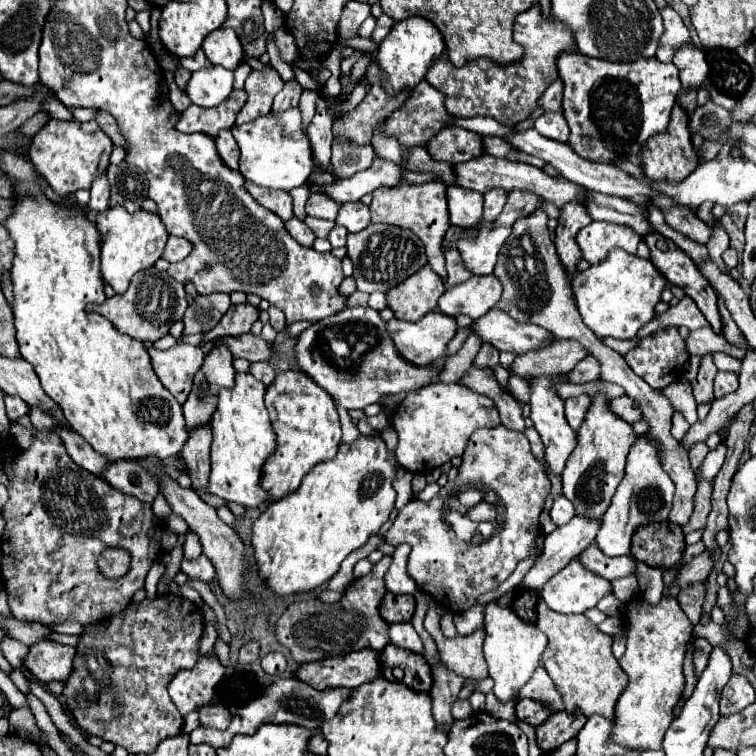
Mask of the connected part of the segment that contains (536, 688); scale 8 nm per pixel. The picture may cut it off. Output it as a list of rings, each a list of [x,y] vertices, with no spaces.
[[[539,666],[535,670],[535,674],[531,676],[531,680],[519,690],[517,694],[519,698],[531,698],[541,702],[545,708],[549,708],[551,712],[561,712],[563,710],[563,702],[561,702],[561,694],[557,692],[553,680],[549,678],[547,670],[543,666]]]

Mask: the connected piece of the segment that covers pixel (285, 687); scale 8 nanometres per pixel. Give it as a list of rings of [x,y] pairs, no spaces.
[[[277,678],[275,682],[271,682],[263,692],[261,696],[257,698],[251,698],[245,706],[239,708],[239,712],[233,716],[231,724],[227,730],[213,730],[213,728],[195,728],[189,738],[191,738],[191,744],[209,744],[213,748],[225,748],[231,744],[231,738],[237,736],[237,734],[253,734],[257,732],[257,728],[265,722],[287,722],[287,724],[299,724],[299,726],[305,726],[309,730],[317,730],[319,724],[323,724],[323,720],[329,720],[331,716],[335,716],[335,712],[339,710],[339,706],[343,704],[345,696],[349,694],[349,690],[345,688],[329,688],[329,690],[323,690],[323,692],[315,692],[315,688],[311,688],[309,684],[303,684],[301,680],[295,680],[295,678]]]

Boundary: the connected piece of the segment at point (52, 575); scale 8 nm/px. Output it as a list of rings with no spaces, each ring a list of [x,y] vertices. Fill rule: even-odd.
[[[35,432],[33,444],[27,452],[19,452],[15,456],[15,460],[11,464],[5,466],[5,474],[9,476],[9,502],[3,508],[3,518],[5,518],[5,530],[3,530],[3,542],[1,542],[1,574],[3,574],[3,586],[7,590],[9,596],[9,610],[17,620],[23,622],[41,622],[41,624],[51,624],[51,622],[79,622],[83,626],[93,624],[95,620],[109,616],[109,614],[119,614],[133,598],[133,594],[145,586],[145,576],[153,564],[153,560],[159,556],[161,552],[161,534],[163,534],[163,522],[159,518],[155,518],[151,504],[143,504],[141,500],[135,500],[133,496],[123,496],[123,492],[115,492],[115,488],[111,488],[109,484],[103,484],[103,480],[99,480],[95,474],[87,472],[85,468],[79,468],[71,456],[67,456],[67,450],[63,448],[63,442],[59,440],[59,436],[51,436],[51,432]],[[107,546],[117,546],[117,548],[125,548],[131,554],[131,570],[117,578],[117,580],[109,580],[105,578],[99,568],[97,568],[97,556],[107,548]]]

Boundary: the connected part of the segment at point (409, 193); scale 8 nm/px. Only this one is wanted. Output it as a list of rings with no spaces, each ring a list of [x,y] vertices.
[[[427,182],[427,184],[401,184],[399,188],[377,188],[373,192],[373,200],[369,204],[371,212],[371,222],[383,222],[383,224],[393,224],[401,228],[409,228],[413,234],[421,238],[425,244],[425,254],[429,266],[445,280],[447,270],[445,270],[445,258],[435,258],[435,250],[441,250],[443,236],[449,228],[449,216],[447,216],[447,198],[445,198],[445,184],[443,182]]]

